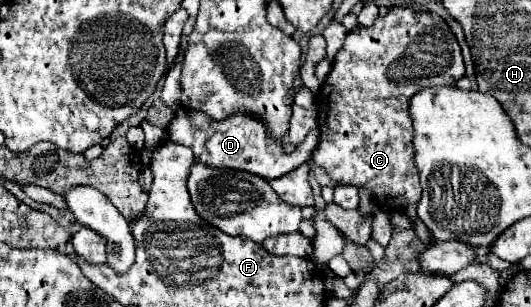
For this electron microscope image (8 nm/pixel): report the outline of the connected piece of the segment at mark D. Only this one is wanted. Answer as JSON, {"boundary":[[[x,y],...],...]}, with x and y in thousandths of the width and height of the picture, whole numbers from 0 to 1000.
{"boundary":[[[341,349],[330,362],[330,381],[322,388],[315,440],[330,466],[360,479],[367,498],[367,524],[382,537],[465,557],[503,590],[559,550],[586,505],[582,479],[578,479],[578,498],[548,498],[548,505],[537,498],[529,459],[510,459],[510,446],[503,446],[503,407],[495,407],[488,381],[473,381],[469,368],[446,368],[443,381],[420,388],[420,394],[397,394],[394,381],[386,381],[386,368]]]}

